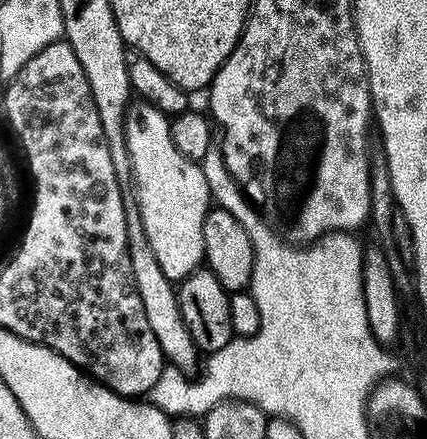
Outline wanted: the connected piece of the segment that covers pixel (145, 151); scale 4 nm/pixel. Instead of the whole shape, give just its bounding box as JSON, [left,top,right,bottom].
[124,100,210,284]

